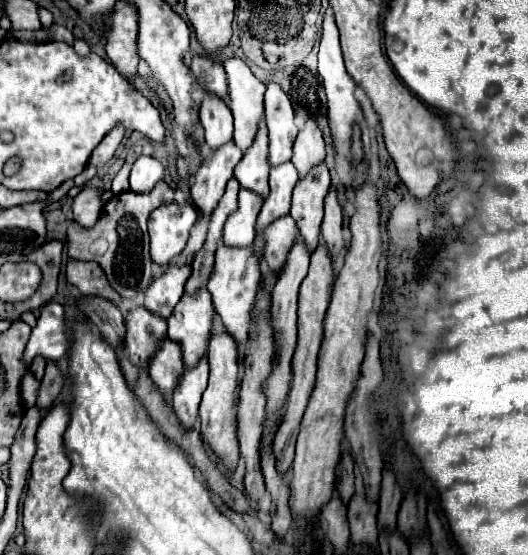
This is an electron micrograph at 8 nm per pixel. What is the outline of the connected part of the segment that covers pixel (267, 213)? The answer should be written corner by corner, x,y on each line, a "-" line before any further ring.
284,162
278,166
270,166
270,194
264,200
264,206
258,214
256,224
256,254
260,256
260,230
262,226
268,226
268,222
274,222
276,218
290,212
290,200
292,200
292,188
298,182
298,172
292,162

